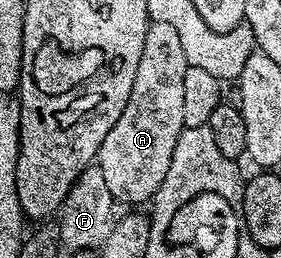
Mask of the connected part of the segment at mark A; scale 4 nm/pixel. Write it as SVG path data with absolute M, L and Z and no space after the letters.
M153 21L146 32L146 44L142 48L142 60L138 60L138 76L134 76L130 100L126 100L118 124L106 132L98 155L102 176L106 176L106 188L110 188L113 199L147 203L155 199L162 180L166 180L174 144L178 144L178 136L186 125L182 84L188 67L182 36L174 24Z

